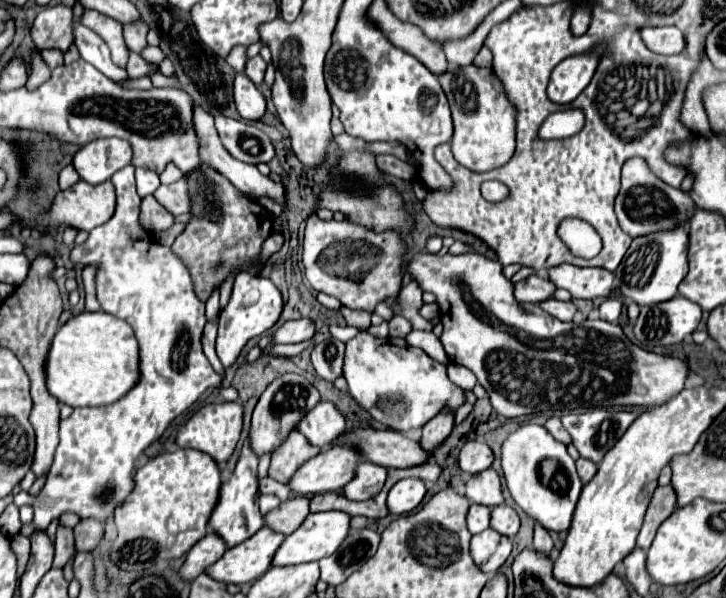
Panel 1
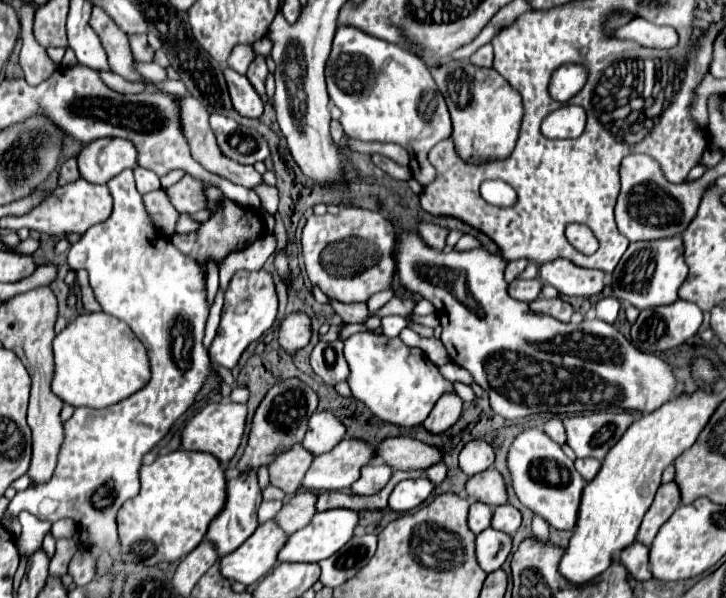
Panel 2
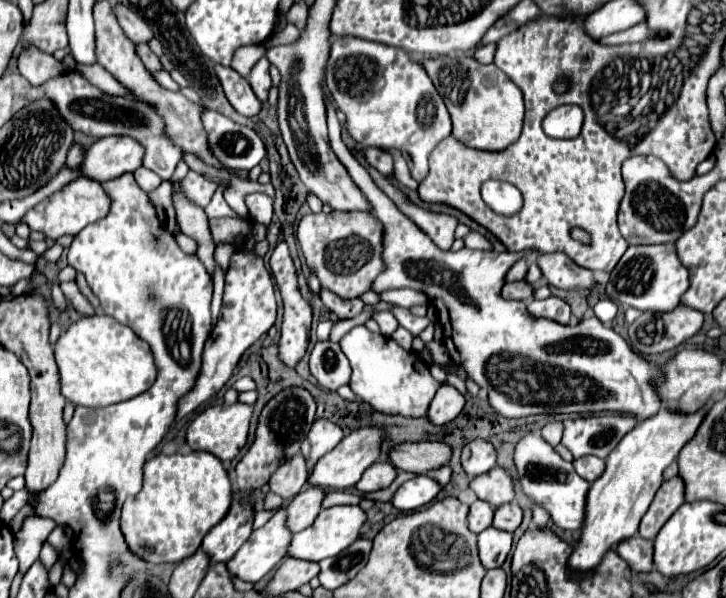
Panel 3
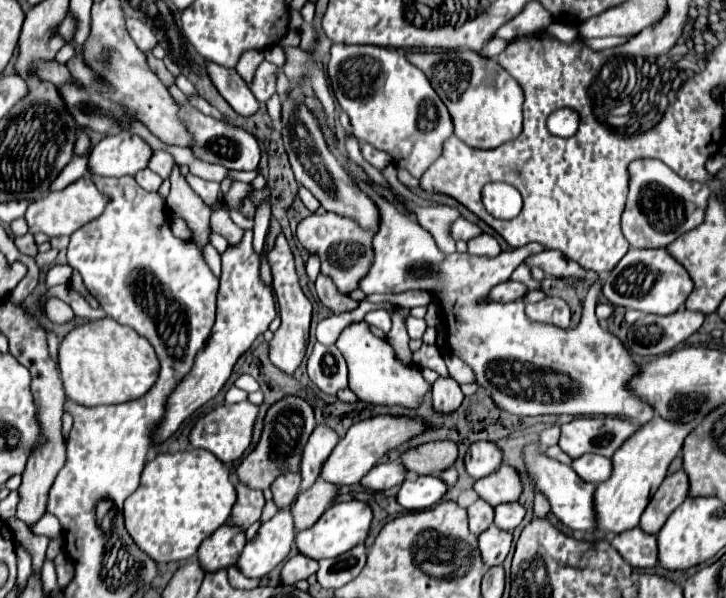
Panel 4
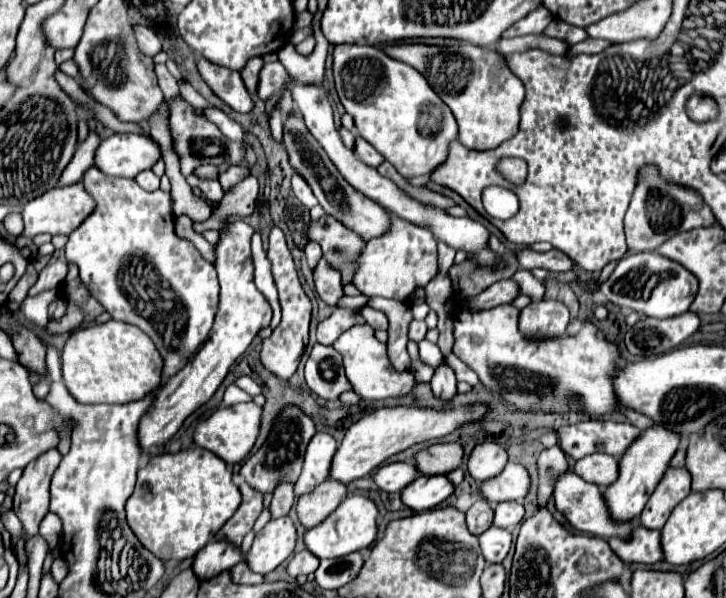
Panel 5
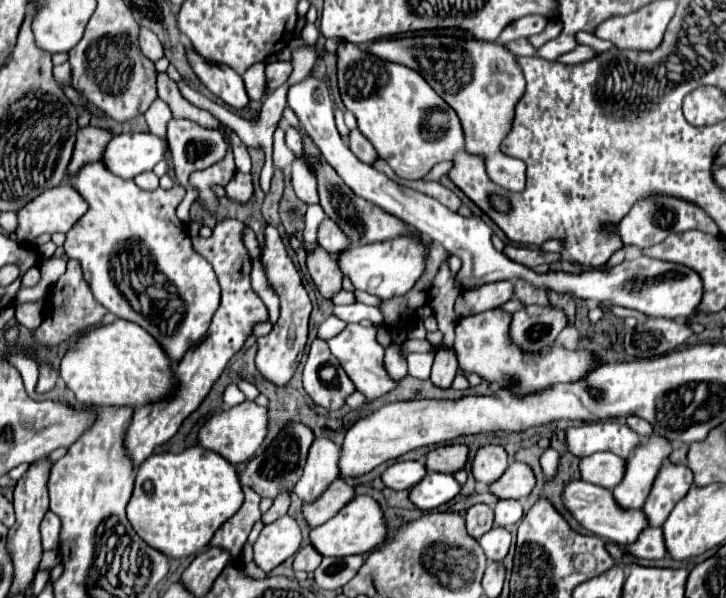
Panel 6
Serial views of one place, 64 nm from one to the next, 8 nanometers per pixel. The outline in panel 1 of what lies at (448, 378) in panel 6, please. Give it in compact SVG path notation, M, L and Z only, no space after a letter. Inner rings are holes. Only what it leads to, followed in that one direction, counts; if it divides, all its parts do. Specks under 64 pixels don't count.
M442 408L432 420L428 420L422 428L422 438L420 438L422 448L426 448L432 454L434 448L442 444L442 440L452 432L454 416L456 416L456 410L452 412L452 408Z

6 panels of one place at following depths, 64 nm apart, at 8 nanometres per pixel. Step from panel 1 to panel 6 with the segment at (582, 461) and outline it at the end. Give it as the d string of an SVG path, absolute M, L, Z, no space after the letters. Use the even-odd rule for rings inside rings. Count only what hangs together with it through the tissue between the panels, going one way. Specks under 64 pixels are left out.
M596 452L588 458L582 458L580 474L584 482L612 490L622 482L624 466L626 460L620 456L614 456L612 452Z

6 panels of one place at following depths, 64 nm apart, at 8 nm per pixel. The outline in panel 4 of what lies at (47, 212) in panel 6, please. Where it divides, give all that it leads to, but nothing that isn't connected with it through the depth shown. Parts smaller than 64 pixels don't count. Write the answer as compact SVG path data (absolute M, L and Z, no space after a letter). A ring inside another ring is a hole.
M86 174L80 180L76 180L72 186L66 186L60 192L50 192L50 194L34 200L28 206L28 232L30 234L44 232L50 238L54 238L54 236L70 236L80 226L84 226L88 220L94 220L96 216L100 216L100 210L104 210L106 202L108 202L108 198L102 196L94 188L94 184L90 180L90 174Z

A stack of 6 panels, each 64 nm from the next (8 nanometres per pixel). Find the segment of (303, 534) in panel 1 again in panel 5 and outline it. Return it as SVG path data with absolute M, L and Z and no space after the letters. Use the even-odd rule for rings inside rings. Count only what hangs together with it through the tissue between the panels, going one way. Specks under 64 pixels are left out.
M356 494L348 496L340 504L340 508L332 512L332 516L328 516L322 524L314 526L304 534L304 544L318 558L340 558L340 556L346 556L348 552L370 548L376 542L376 534L378 534L376 518L378 518L378 508L370 498L356 496Z

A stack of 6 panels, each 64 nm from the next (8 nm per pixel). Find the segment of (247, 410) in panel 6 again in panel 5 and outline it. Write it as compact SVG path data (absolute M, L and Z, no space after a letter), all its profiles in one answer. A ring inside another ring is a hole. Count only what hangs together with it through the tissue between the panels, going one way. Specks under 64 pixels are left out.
M254 402L246 404L234 404L230 408L216 410L208 420L200 422L194 430L194 442L200 448L212 450L216 456L220 456L228 464L244 462L250 454L250 450L256 444L256 438L260 434L260 420L262 420L262 408Z

